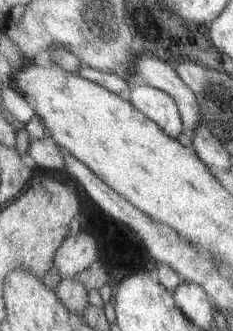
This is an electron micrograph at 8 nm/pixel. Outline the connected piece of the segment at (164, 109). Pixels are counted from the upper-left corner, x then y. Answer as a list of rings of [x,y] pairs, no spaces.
[[[144,83],[132,87],[129,98],[129,103],[158,124],[168,137],[178,139],[178,136],[184,132],[177,102],[170,94]]]

